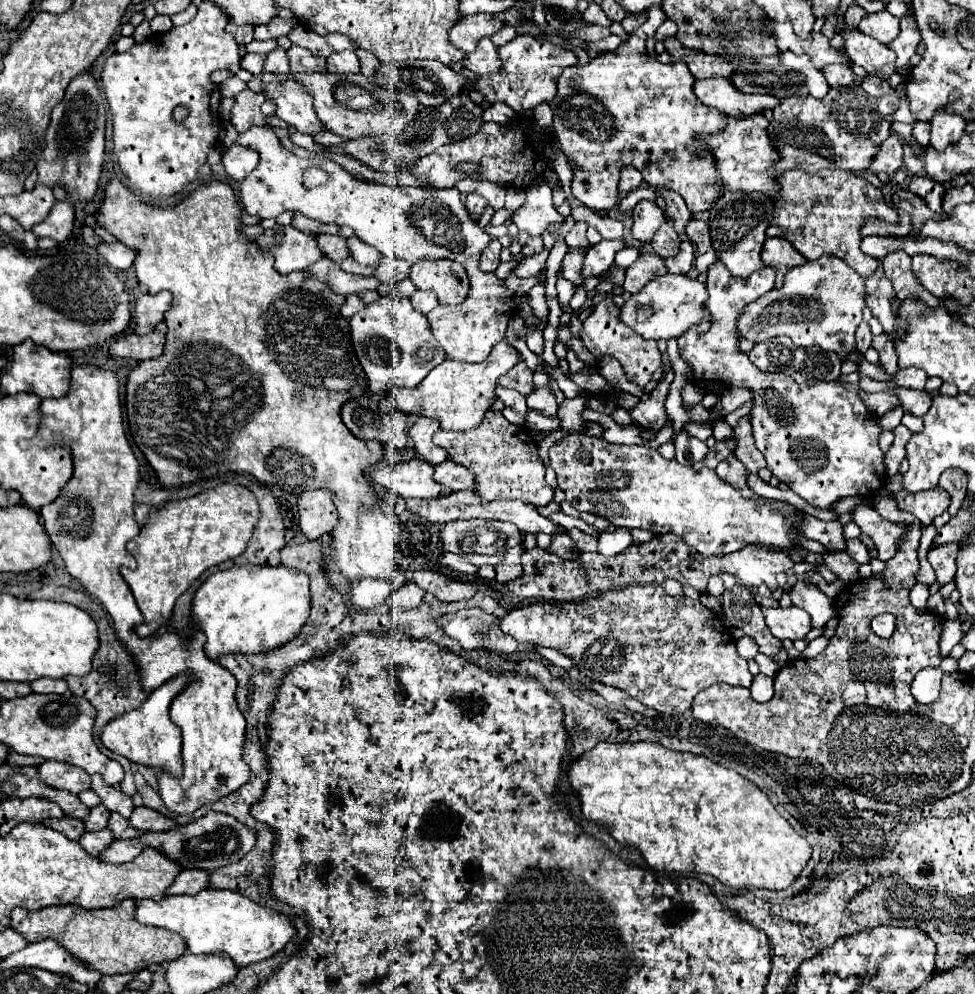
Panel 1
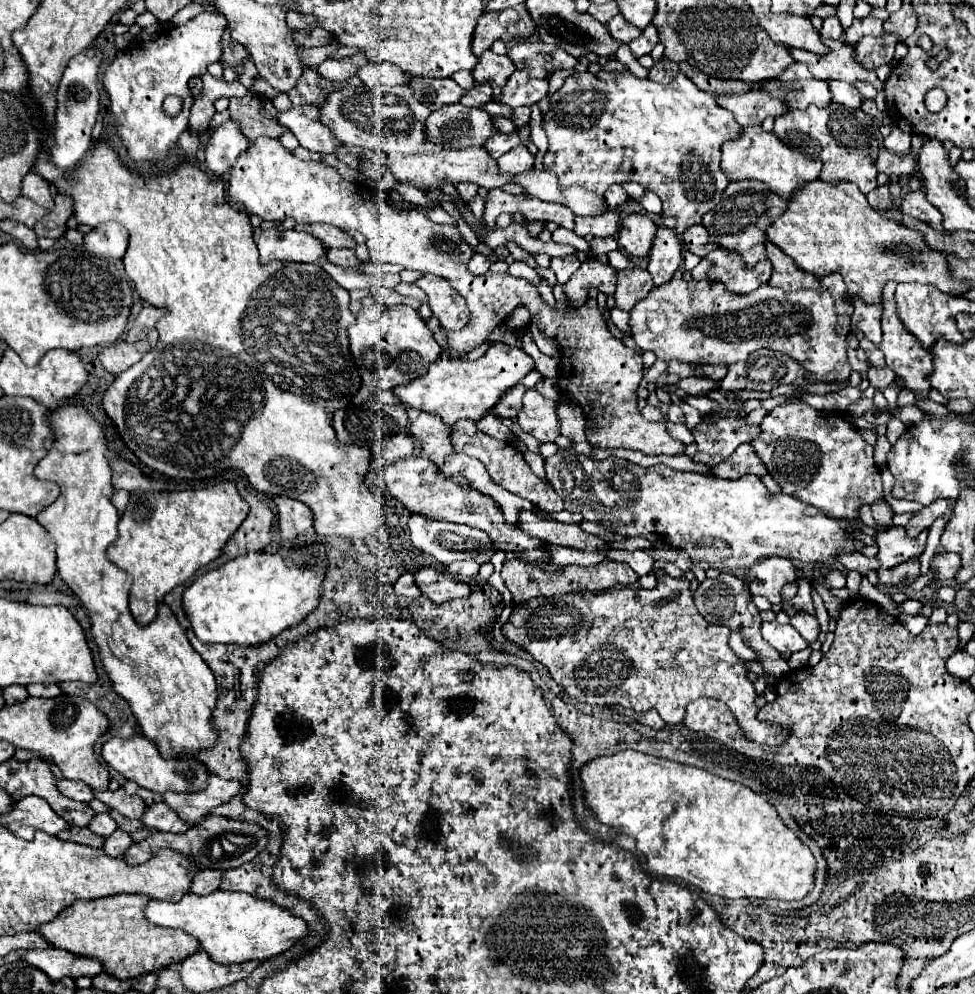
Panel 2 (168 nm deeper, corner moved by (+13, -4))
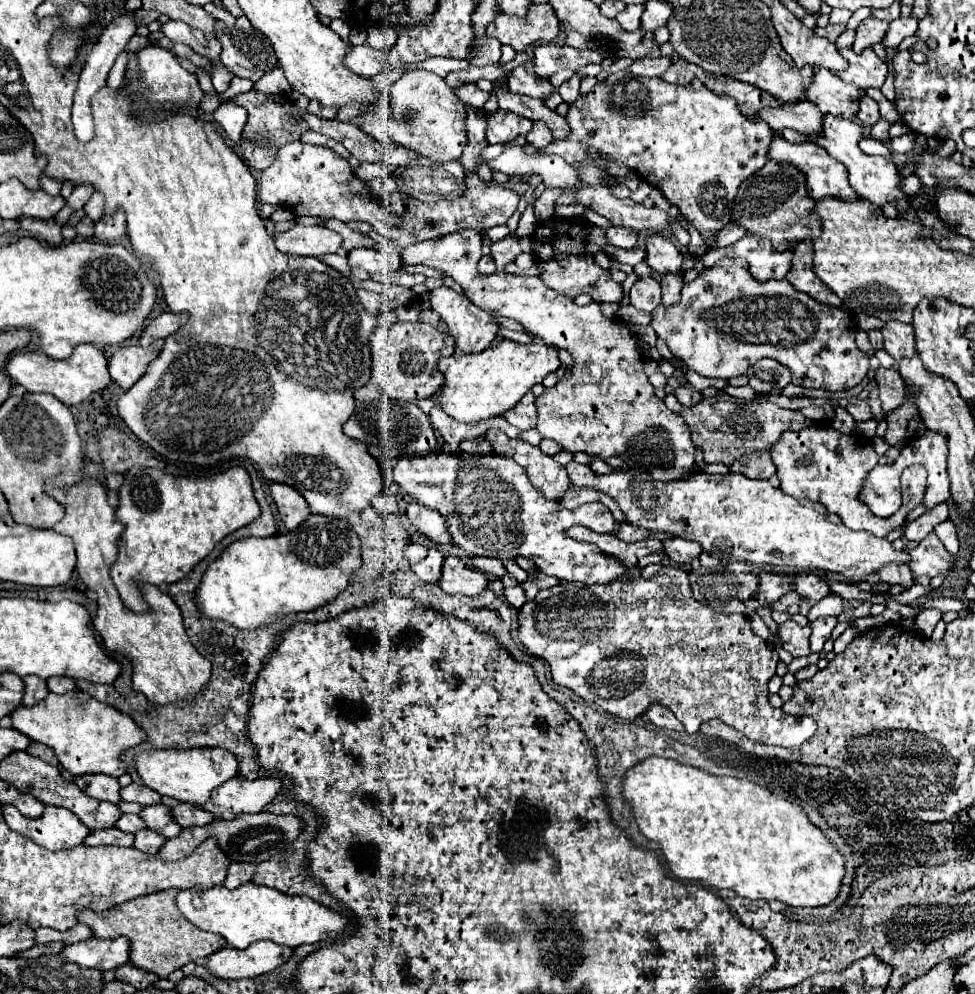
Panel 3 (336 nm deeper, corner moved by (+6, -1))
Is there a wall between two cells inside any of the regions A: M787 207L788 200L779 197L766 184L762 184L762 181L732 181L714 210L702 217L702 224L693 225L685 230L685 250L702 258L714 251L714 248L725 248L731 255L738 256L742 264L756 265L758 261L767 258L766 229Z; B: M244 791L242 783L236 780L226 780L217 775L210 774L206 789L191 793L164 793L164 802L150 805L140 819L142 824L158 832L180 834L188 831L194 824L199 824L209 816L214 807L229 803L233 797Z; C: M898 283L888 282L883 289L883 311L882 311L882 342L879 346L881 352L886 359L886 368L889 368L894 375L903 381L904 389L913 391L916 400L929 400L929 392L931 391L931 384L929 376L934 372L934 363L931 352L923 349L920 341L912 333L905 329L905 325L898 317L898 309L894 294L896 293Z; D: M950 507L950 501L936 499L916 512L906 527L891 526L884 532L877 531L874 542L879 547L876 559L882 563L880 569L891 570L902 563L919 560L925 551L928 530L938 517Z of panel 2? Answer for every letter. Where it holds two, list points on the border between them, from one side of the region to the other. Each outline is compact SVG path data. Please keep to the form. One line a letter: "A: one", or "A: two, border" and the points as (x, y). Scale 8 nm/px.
A: two, border (702, 223), (709, 235), (709, 239), (718, 247)
B: two, border (164, 801), (181, 818), (187, 820), (192, 825)
C: one
D: two, border (905, 528), (906, 534), (911, 537), (916, 536), (922, 530), (927, 530)

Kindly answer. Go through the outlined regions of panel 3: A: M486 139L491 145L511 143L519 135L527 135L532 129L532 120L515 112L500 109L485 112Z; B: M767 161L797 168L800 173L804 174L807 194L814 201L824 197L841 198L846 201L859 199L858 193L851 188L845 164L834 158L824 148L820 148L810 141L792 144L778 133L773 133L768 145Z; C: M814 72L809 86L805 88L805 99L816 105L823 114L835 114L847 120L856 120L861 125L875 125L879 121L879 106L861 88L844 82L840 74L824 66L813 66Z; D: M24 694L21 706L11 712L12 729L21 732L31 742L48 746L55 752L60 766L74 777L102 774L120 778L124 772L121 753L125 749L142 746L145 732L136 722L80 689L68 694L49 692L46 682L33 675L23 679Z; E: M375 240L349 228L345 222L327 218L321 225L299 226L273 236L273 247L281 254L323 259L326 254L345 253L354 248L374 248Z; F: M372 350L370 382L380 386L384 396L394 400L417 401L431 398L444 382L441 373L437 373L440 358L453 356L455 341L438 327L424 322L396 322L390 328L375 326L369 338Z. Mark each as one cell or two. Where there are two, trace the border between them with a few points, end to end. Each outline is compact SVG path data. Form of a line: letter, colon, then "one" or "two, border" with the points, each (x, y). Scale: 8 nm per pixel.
A: one
B: one
C: two, border (864, 92), (858, 99), (856, 119)
D: two, border (49, 692), (32, 705), (21, 705)
E: two, border (320, 225), (333, 230), (341, 238), (340, 251)
F: one

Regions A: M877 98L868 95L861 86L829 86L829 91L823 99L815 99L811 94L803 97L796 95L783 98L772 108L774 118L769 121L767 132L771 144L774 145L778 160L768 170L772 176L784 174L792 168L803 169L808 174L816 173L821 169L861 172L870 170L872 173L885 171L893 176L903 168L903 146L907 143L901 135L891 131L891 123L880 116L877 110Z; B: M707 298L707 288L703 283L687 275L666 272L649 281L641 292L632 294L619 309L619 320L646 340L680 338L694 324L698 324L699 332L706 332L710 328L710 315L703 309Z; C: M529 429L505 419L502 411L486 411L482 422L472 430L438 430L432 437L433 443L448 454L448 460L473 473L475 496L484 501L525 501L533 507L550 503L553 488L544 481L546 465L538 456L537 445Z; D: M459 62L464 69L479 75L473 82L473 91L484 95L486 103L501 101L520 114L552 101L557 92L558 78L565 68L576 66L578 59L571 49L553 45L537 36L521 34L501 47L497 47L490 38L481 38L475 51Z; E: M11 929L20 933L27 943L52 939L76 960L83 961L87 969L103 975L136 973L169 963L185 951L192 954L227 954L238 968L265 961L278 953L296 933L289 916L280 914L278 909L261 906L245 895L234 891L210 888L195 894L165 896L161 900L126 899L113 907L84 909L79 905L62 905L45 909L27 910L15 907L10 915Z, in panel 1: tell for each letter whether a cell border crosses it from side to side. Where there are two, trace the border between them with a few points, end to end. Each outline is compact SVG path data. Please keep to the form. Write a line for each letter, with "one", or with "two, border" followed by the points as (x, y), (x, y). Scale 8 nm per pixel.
A: two, border (891, 131), (869, 160), (868, 169)
B: one
C: one
D: two, border (497, 47), (496, 51), (500, 68), (492, 75), (479, 76)
E: two, border (135, 900), (133, 916), (137, 920), (175, 932), (182, 939), (186, 950)

